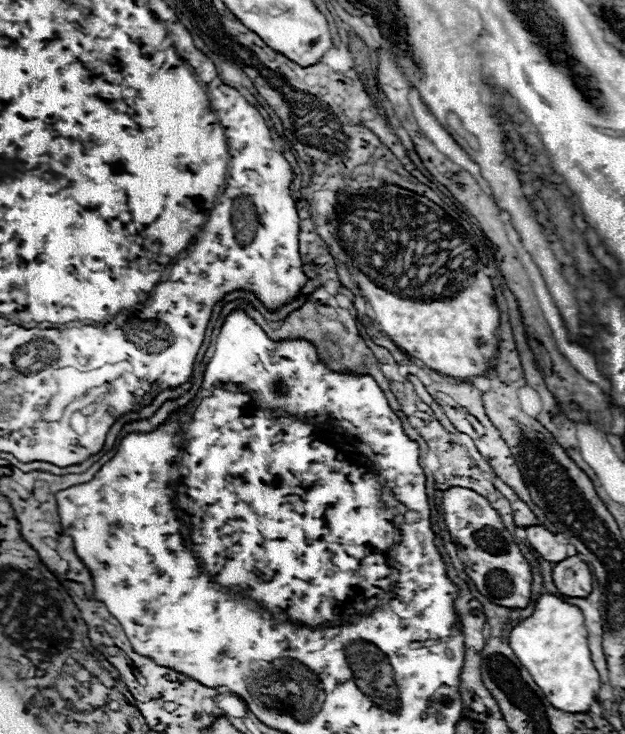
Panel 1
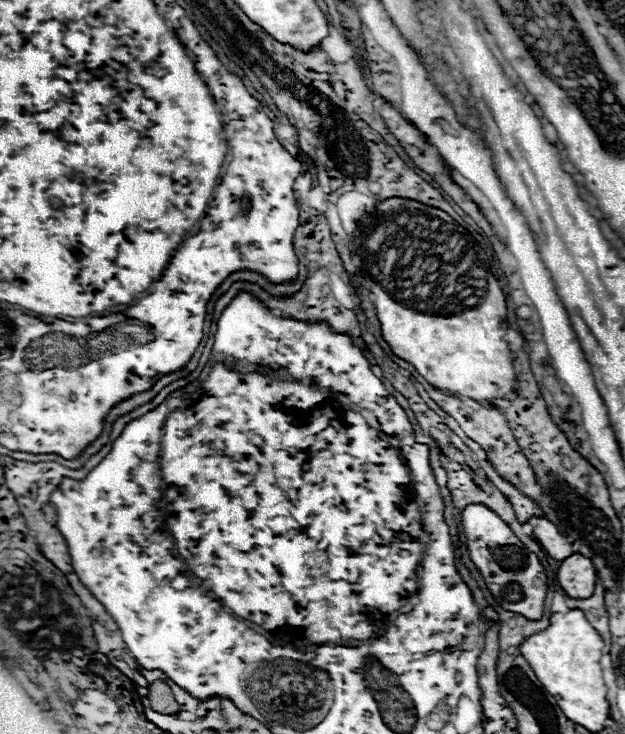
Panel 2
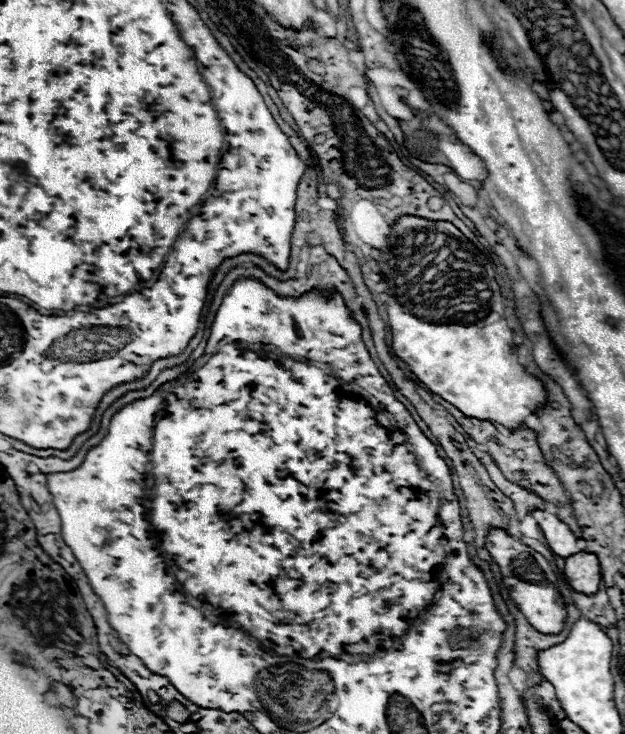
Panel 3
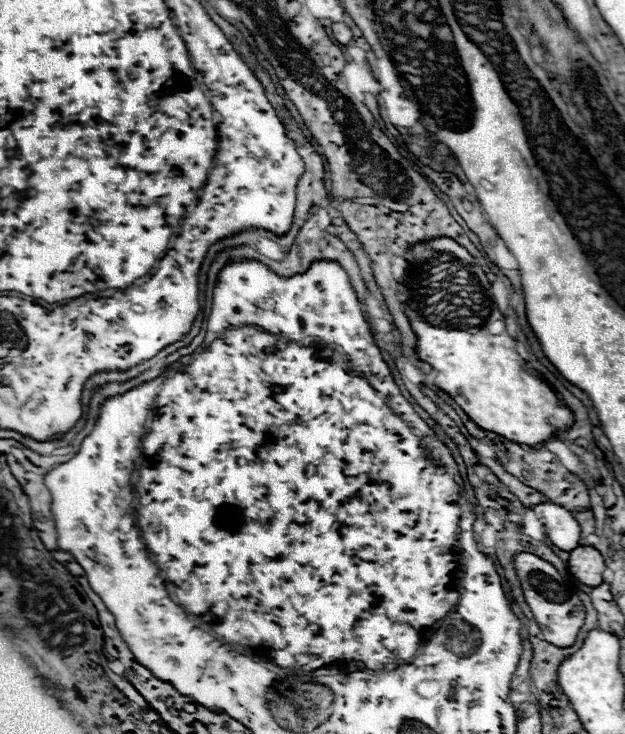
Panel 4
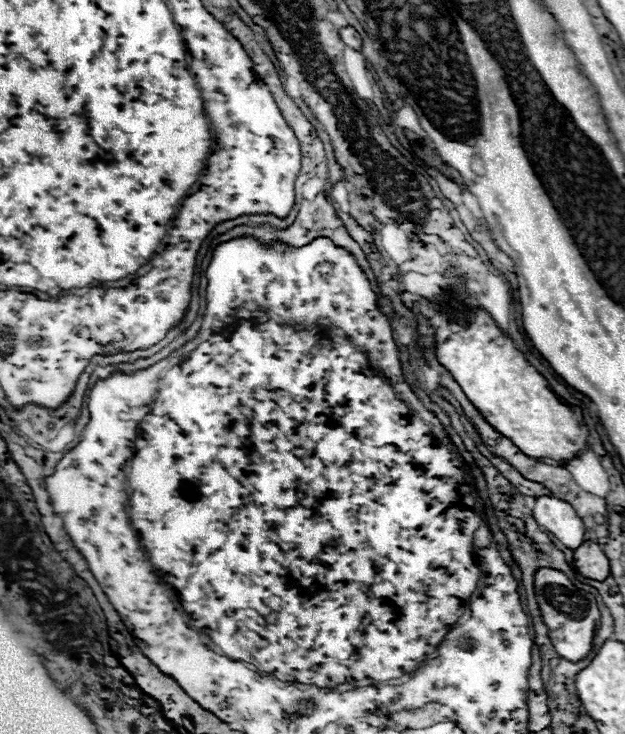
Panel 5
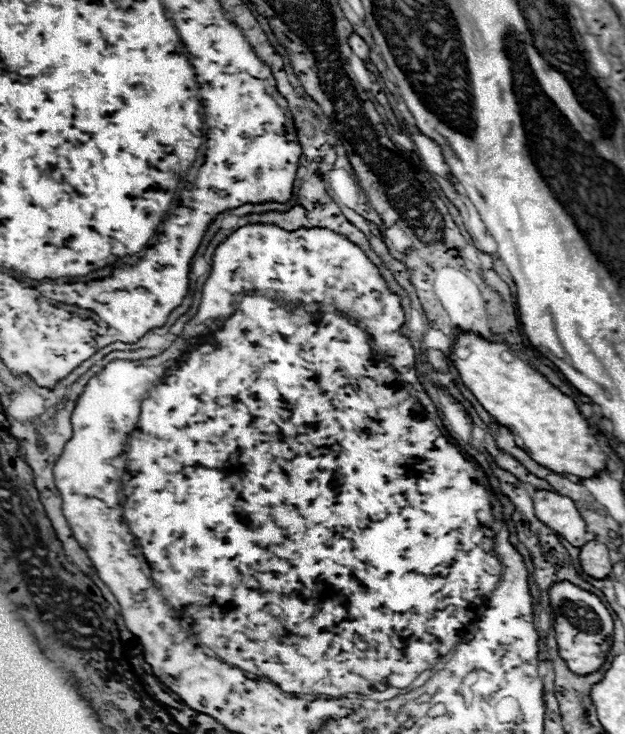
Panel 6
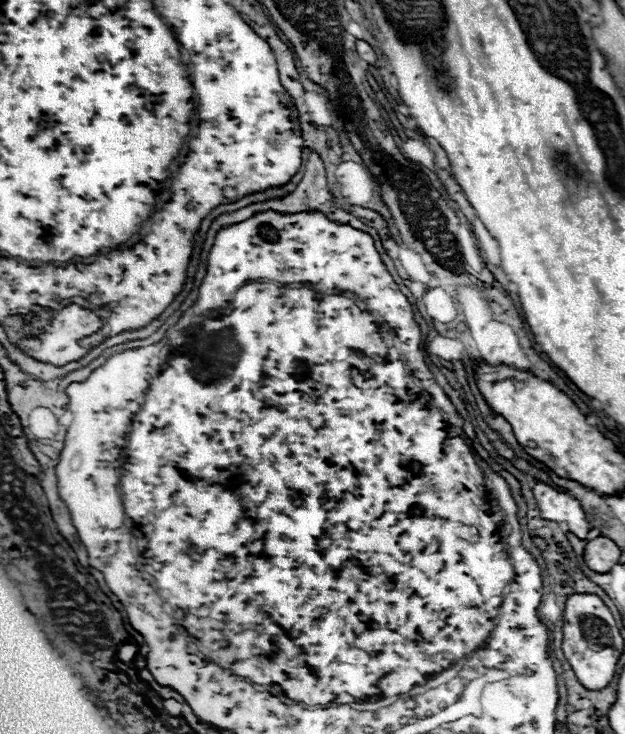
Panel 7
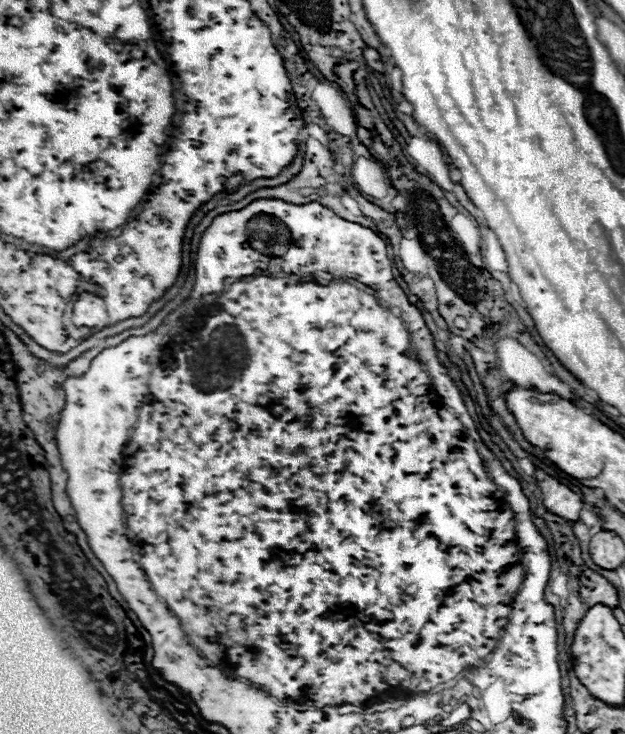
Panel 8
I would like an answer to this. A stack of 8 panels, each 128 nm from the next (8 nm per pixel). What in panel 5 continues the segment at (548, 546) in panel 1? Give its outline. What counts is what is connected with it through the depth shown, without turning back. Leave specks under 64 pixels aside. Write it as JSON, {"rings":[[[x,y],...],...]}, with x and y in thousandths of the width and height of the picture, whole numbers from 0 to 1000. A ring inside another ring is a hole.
{"rings":[[[886,676],[858,678],[854,708],[867,714],[906,747],[922,749],[934,738],[934,714],[922,703],[918,692],[902,681]]]}

